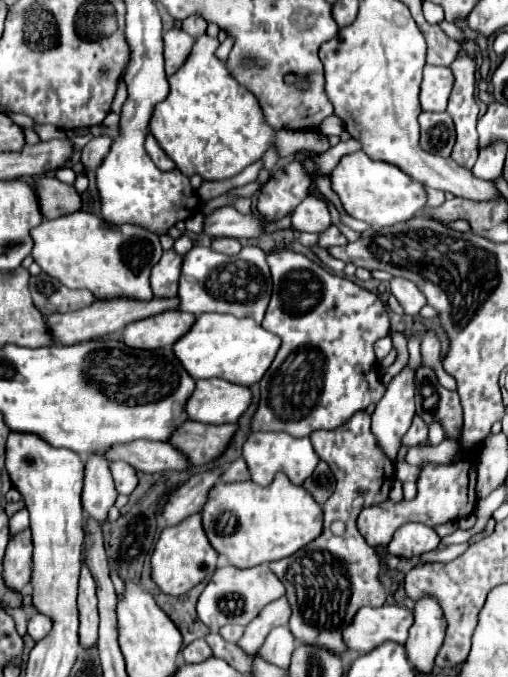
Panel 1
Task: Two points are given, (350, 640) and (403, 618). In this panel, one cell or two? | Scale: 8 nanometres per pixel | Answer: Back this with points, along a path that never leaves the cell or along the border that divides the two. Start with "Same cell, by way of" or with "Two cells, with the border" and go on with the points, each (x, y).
Same cell, by way of (381, 633)

